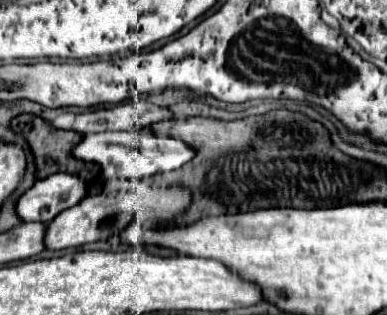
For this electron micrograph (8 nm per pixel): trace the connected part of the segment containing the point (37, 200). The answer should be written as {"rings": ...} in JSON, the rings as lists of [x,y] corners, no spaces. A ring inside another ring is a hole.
{"rings":[[[56,173],[46,179],[36,181],[32,189],[28,189],[16,205],[18,215],[24,221],[50,221],[60,211],[74,207],[82,197],[86,197],[88,187],[78,175]]]}

